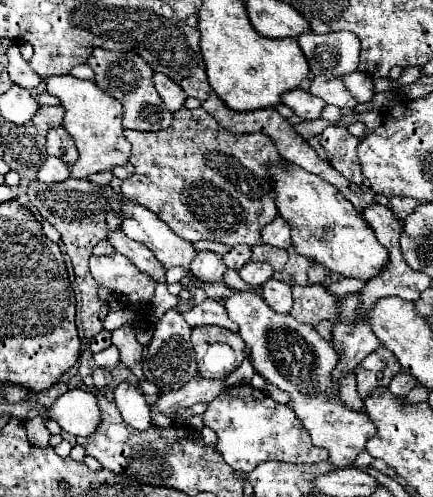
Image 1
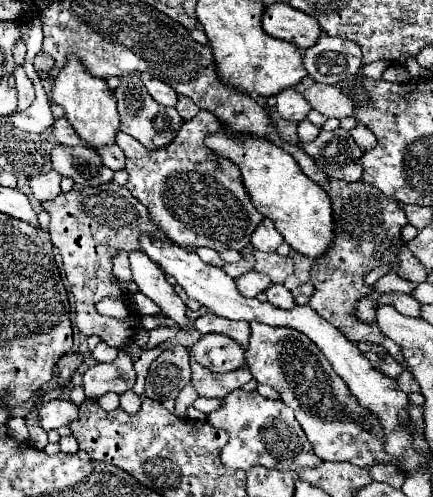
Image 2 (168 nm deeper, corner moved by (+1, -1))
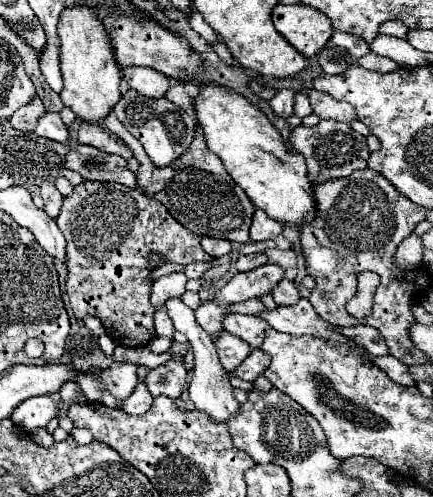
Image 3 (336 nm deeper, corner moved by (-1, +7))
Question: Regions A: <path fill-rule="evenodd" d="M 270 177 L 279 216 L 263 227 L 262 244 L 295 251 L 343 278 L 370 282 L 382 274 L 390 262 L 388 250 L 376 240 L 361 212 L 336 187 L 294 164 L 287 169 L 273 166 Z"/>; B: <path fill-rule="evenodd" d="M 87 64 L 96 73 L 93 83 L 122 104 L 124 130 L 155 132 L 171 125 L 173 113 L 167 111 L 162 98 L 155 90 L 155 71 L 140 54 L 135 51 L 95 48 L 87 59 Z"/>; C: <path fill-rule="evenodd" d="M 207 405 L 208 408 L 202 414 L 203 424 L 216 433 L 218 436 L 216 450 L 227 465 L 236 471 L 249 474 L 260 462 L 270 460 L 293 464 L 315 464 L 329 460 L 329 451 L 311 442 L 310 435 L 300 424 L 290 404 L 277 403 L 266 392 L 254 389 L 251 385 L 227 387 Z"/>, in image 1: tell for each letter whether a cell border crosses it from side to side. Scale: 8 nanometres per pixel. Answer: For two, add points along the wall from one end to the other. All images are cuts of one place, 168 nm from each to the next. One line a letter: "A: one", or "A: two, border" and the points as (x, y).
A: two, border (279, 216), (290, 226), (292, 249)
B: one
C: one

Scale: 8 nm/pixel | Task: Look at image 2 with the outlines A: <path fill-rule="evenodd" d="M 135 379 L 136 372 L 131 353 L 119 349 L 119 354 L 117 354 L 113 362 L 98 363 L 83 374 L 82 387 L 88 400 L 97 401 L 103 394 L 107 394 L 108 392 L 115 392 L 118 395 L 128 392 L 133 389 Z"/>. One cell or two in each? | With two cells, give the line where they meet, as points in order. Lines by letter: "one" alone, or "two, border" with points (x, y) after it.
A: one

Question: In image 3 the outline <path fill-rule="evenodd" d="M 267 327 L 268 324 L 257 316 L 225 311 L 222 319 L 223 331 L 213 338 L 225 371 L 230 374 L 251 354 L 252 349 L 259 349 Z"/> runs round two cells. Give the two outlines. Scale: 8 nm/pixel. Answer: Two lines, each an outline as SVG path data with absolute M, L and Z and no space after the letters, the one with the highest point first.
M225 311L222 319L223 331L230 332L244 340L251 349L259 349L263 342L264 332L268 324L257 316Z
M220 332L214 336L213 342L221 364L229 374L252 352L251 347L244 340L230 332Z

